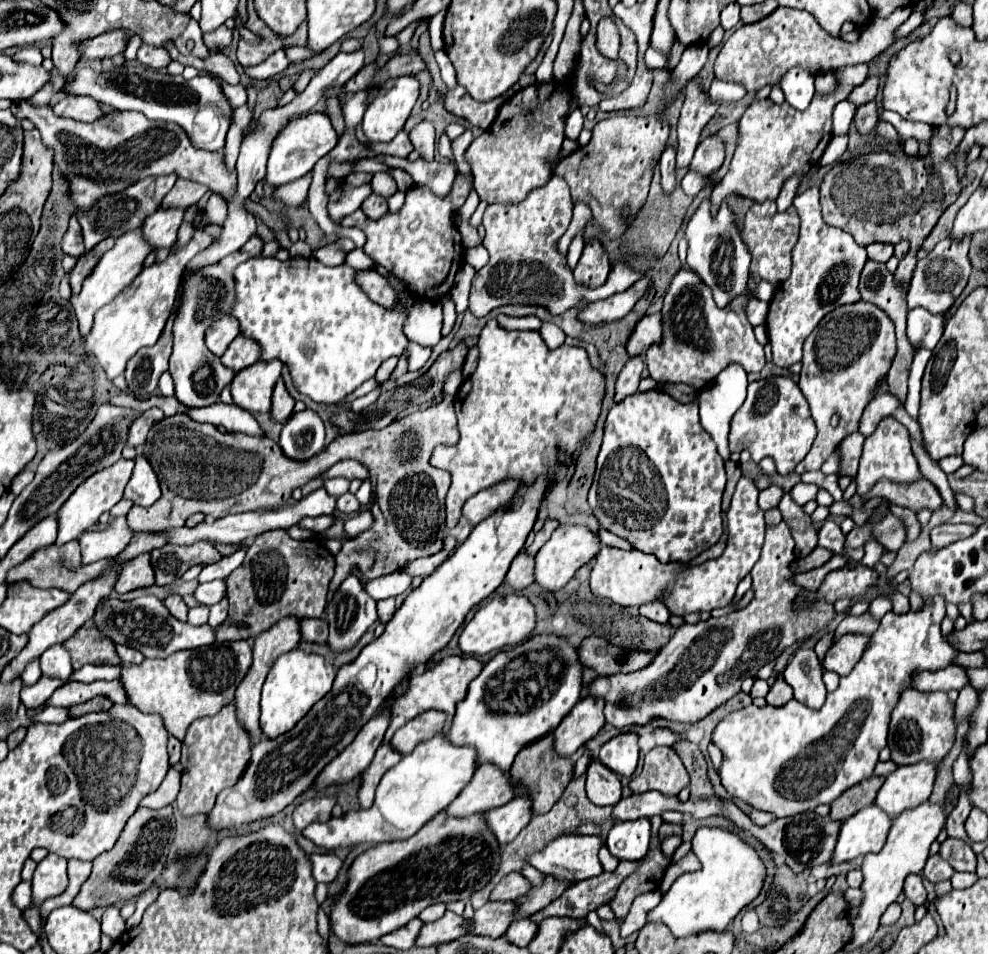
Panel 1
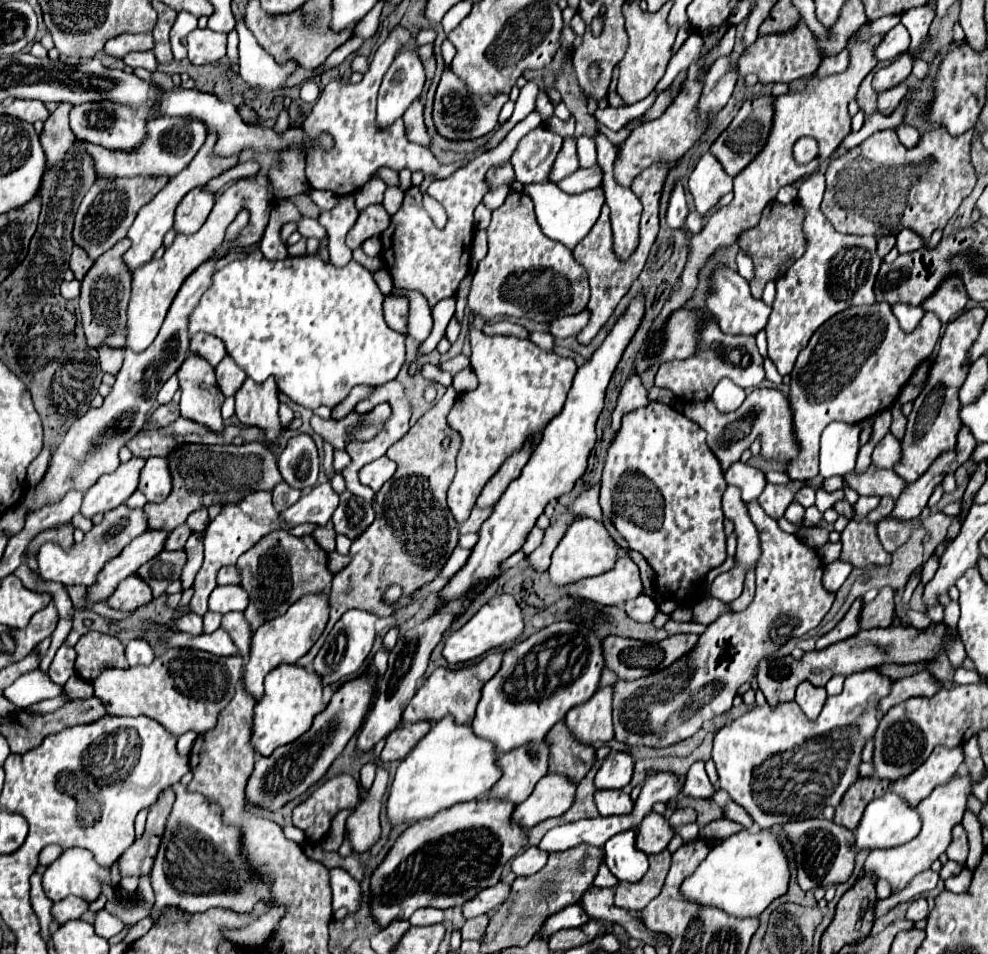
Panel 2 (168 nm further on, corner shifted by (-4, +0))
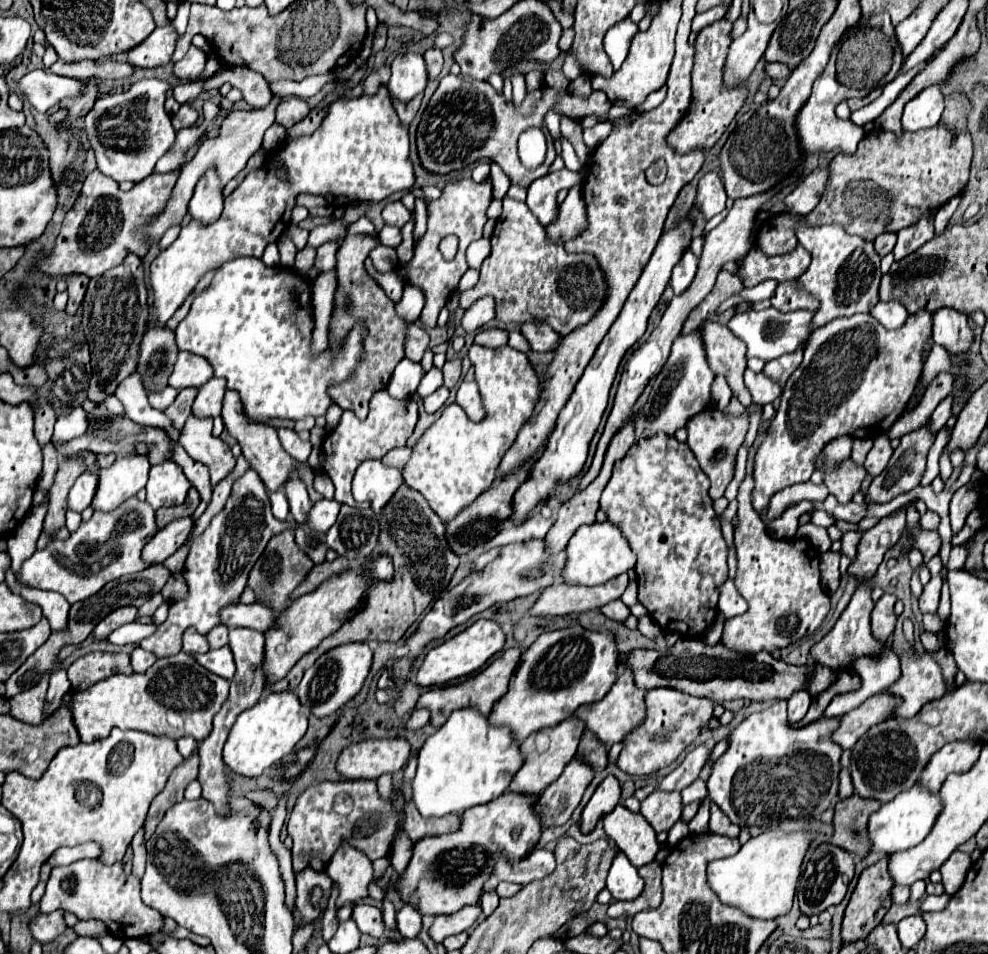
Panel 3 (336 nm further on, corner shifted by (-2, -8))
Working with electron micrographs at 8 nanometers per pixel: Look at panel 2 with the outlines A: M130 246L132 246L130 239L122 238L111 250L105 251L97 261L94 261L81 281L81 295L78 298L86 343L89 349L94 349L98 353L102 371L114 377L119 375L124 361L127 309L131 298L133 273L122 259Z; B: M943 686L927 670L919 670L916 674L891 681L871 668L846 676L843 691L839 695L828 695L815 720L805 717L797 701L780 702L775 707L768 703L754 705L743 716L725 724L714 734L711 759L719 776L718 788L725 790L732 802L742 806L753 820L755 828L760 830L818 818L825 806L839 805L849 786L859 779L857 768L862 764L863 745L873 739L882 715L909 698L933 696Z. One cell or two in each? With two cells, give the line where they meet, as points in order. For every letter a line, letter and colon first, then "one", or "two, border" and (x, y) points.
A: two, border (123, 349), (110, 348), (102, 344), (97, 351)
B: two, border (893, 681), (888, 693), (877, 702), (877, 708), (882, 714)

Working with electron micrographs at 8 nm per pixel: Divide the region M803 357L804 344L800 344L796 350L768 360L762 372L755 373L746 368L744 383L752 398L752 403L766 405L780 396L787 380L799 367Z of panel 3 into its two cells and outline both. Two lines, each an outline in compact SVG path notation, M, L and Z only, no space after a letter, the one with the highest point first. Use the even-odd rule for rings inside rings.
M800 344L799 347L796 347L796 350L783 354L779 358L768 360L762 370L763 374L784 387L791 374L799 367L803 357L804 344Z
M745 369L744 383L748 388L748 394L752 398L752 403L766 405L773 402L778 396L781 395L783 387L768 378L762 372L755 373L753 370Z

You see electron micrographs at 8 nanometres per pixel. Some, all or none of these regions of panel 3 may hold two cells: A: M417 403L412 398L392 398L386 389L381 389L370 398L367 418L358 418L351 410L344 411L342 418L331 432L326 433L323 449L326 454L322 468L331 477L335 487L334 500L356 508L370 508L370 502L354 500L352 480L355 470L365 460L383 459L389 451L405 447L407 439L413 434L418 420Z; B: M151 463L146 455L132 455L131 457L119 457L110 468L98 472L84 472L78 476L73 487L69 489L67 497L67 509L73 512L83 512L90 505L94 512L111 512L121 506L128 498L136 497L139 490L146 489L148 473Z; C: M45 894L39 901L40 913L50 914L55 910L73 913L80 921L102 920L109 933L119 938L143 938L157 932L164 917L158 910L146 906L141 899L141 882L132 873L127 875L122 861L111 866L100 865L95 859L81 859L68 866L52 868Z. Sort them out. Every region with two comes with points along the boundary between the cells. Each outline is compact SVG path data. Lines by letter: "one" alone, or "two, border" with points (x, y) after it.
A: one
B: two, border (97, 472), (96, 487), (90, 505)
C: one

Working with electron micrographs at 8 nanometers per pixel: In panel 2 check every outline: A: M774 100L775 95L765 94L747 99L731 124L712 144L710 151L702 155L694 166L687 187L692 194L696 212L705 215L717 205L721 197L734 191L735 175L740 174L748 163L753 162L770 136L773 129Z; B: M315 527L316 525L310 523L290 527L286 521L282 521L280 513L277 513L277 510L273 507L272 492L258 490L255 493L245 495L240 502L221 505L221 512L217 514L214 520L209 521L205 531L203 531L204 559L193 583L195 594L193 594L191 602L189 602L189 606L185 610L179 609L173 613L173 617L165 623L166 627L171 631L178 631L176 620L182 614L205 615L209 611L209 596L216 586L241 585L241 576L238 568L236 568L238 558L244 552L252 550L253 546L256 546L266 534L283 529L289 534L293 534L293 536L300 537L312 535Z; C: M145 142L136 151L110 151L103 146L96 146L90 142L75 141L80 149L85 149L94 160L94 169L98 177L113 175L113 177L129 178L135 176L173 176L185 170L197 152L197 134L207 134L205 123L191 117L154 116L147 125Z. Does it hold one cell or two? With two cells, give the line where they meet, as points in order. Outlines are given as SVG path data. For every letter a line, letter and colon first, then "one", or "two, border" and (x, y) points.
A: two, border (710, 150), (724, 171), (734, 178)
B: two, border (235, 565), (225, 565), (216, 573), (218, 584)
C: one

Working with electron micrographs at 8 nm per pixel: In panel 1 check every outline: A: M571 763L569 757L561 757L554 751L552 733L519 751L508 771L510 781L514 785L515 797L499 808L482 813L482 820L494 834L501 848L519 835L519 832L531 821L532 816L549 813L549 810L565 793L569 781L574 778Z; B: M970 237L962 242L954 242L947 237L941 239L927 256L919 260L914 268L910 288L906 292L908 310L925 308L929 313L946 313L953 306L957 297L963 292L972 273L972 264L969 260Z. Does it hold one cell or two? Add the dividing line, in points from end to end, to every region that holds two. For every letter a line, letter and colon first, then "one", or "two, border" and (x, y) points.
A: two, border (515, 797), (526, 795), (530, 801), (531, 811), (534, 814)
B: one

